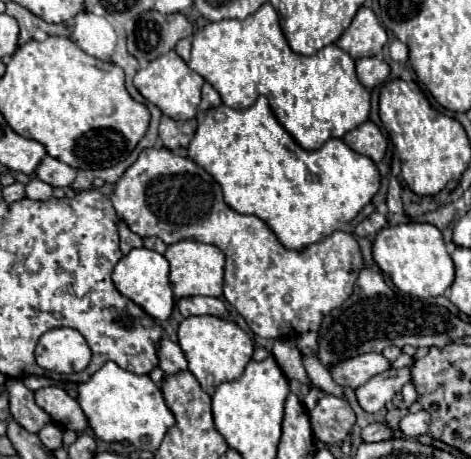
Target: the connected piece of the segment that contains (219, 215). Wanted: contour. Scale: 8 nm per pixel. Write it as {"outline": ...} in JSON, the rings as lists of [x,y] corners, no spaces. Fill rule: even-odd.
{"outline":[[[143,149],[137,161],[119,177],[111,193],[111,203],[123,223],[129,225],[139,237],[159,237],[165,245],[173,245],[183,239],[211,243],[219,247],[225,255],[225,283],[223,295],[237,309],[237,313],[247,321],[249,329],[259,337],[271,339],[293,339],[305,331],[317,331],[321,319],[339,307],[353,291],[359,269],[363,267],[363,257],[355,237],[345,231],[335,231],[319,243],[305,249],[291,251],[285,249],[273,231],[255,215],[241,215],[233,211],[223,201],[219,183],[189,157],[179,157],[169,149]]]}

